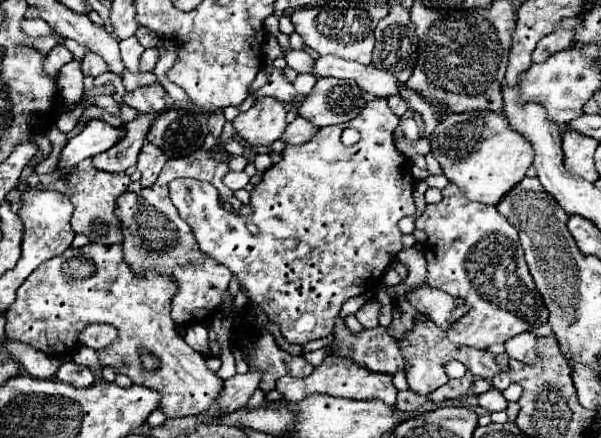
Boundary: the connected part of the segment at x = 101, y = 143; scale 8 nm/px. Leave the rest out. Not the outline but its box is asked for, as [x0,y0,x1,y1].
[58,120,124,168]

